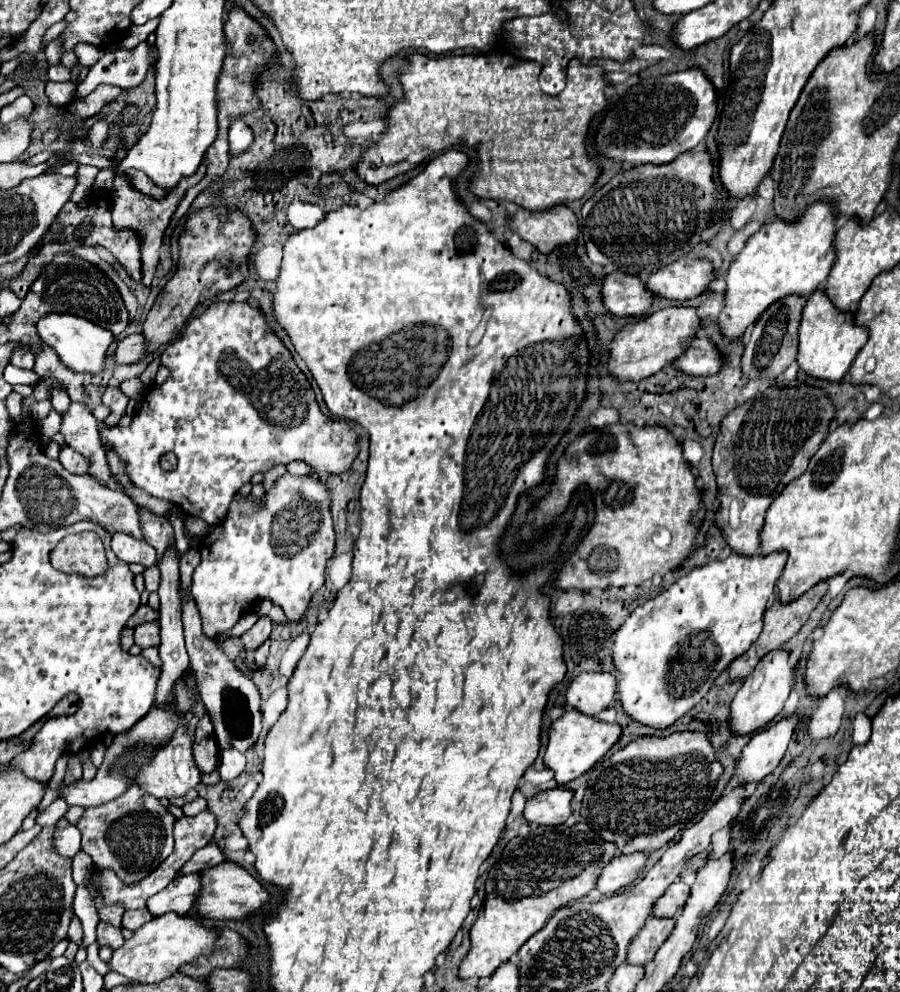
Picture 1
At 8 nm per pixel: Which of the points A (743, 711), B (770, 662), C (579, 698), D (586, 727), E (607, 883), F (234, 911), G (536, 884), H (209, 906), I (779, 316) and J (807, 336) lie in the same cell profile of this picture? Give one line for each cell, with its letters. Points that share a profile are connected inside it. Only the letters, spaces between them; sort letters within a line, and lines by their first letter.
A B
C
D
E
F H
G
I
J

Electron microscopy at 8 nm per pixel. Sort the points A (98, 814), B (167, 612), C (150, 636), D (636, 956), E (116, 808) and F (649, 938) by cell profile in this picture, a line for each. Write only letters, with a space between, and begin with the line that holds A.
A E
B
C
D F

